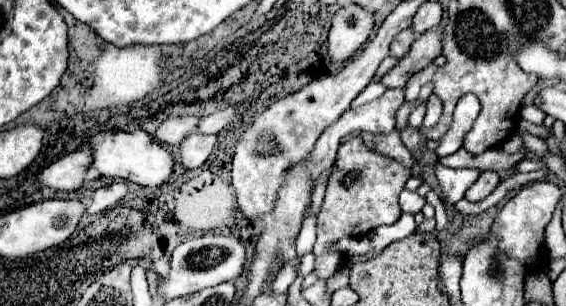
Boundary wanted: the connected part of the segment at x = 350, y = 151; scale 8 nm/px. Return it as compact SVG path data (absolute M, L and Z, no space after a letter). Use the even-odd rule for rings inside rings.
M355 136L339 146L337 162L333 166L323 208L317 218L317 242L313 246L315 272L319 278L329 278L341 266L343 256L329 256L327 244L343 236L365 236L381 224L393 224L401 216L399 192L411 178L411 170L397 160L383 156L365 146L361 136Z

